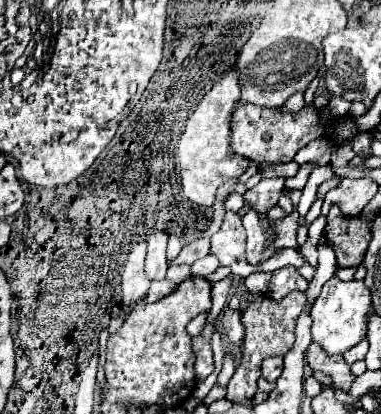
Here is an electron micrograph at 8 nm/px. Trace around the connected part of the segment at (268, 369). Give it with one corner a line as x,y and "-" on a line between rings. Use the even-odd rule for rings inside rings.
267,358
261,364
261,374
265,380
275,382
283,372
283,358

